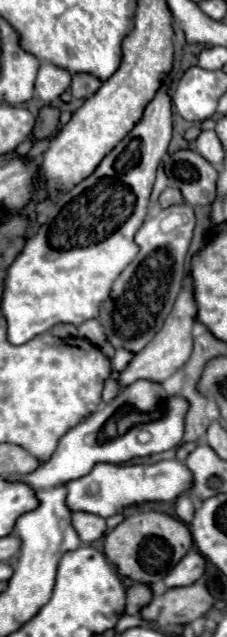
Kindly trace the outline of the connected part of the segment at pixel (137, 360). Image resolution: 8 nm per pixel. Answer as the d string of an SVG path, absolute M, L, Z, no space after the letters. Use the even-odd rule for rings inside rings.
M190 273L184 277L182 281L182 289L176 297L174 309L172 313L166 317L160 333L156 333L156 337L140 351L134 355L134 359L130 361L130 365L120 373L120 385L130 385L132 381L138 379L152 379L152 381L164 381L168 379L180 365L184 365L192 353L192 325L196 323L196 301L194 301L194 281L190 277Z

